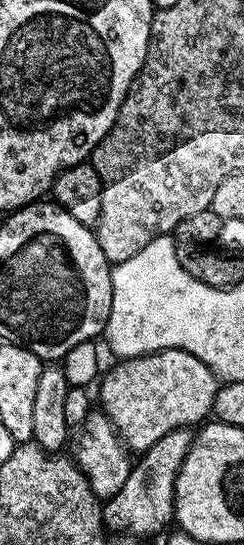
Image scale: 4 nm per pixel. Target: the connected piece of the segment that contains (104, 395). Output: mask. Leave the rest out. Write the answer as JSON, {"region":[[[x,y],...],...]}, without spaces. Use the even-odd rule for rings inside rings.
{"region":[[[160,349],[145,357],[120,360],[118,364],[116,369],[108,371],[107,378],[106,373],[102,378],[103,386],[99,389],[99,397],[97,393],[97,401],[98,404],[99,401],[103,404],[100,405],[102,412],[115,425],[115,430],[132,454],[144,453],[146,449],[153,447],[153,443],[157,443],[157,439],[161,439],[161,435],[169,435],[169,431],[195,427],[206,422],[215,408],[215,392],[219,390],[220,382],[209,366],[184,349]]]}

